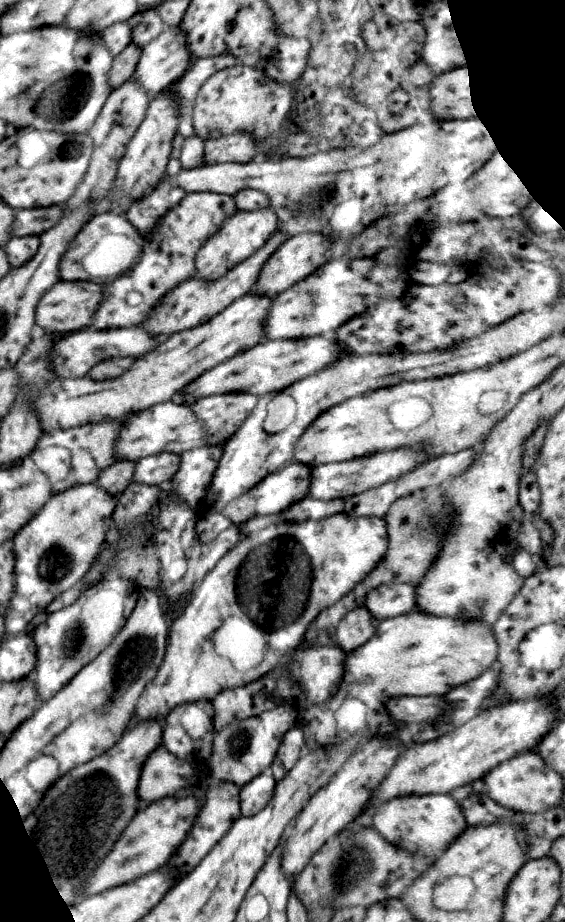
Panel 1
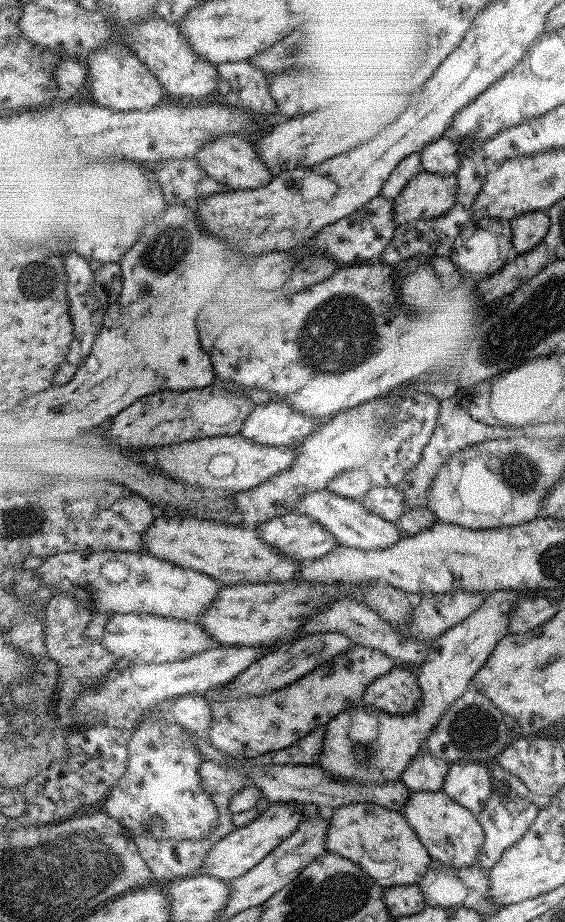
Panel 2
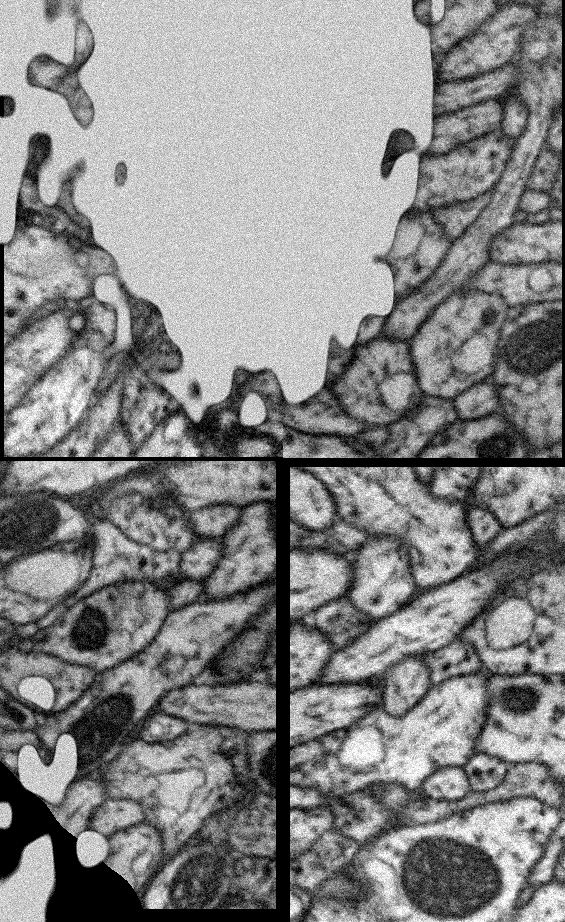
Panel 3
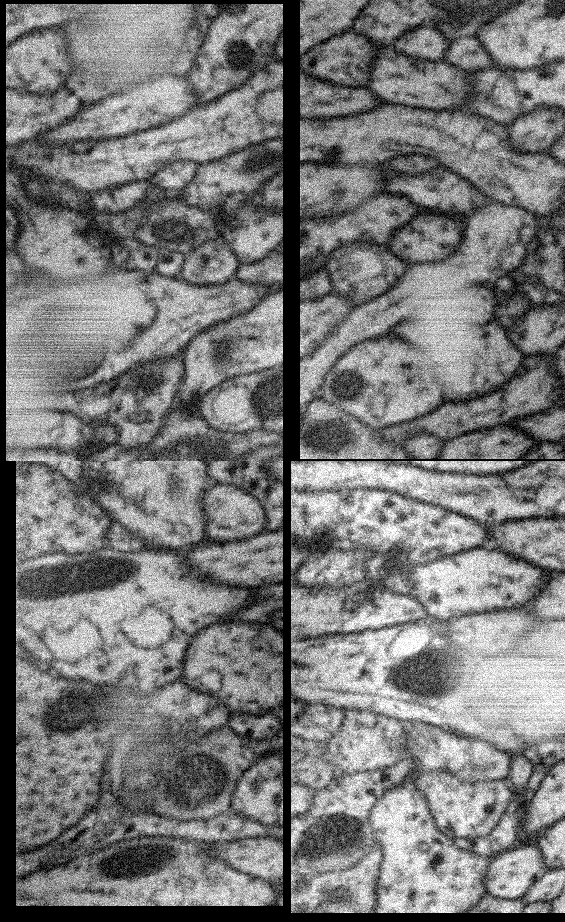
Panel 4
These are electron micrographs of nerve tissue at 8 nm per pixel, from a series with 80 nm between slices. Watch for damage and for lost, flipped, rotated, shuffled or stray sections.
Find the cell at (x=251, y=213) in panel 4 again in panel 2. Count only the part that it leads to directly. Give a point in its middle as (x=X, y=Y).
(x=528, y=230)

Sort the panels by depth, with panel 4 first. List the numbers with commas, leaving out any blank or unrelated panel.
4, 1, 3, 2

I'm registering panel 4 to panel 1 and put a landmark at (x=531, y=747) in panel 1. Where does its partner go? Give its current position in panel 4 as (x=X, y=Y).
(x=204, y=541)

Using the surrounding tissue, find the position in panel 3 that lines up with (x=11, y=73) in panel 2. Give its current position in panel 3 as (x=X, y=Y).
(x=526, y=476)

